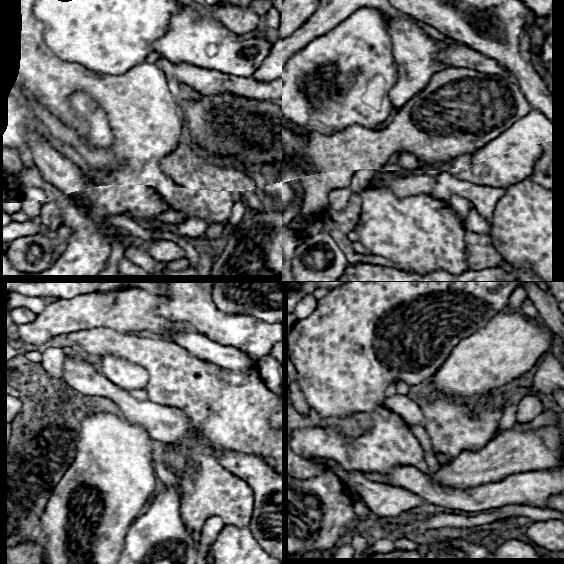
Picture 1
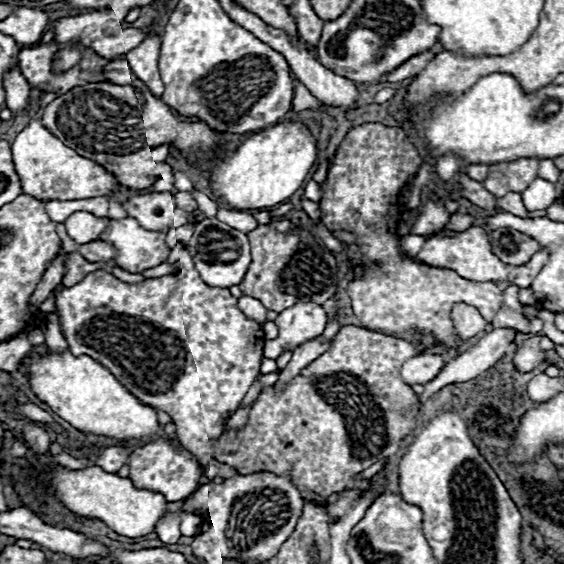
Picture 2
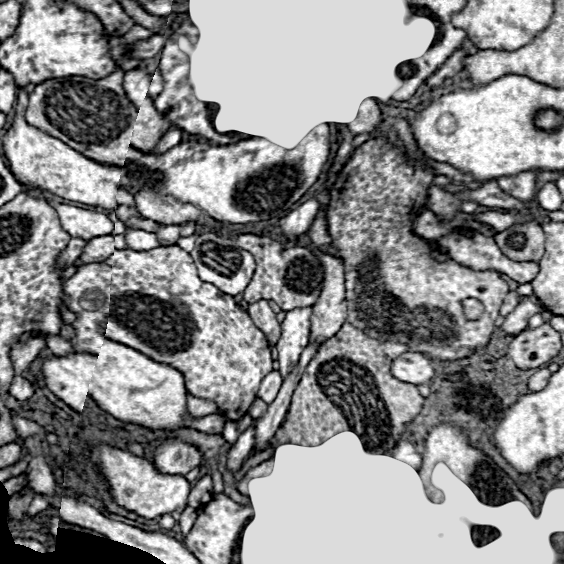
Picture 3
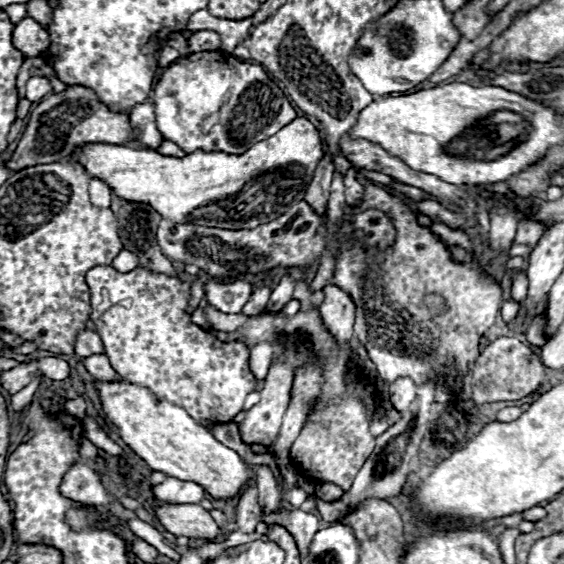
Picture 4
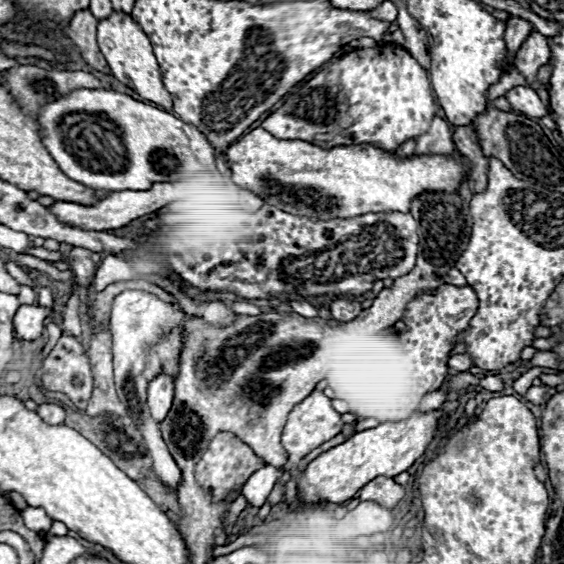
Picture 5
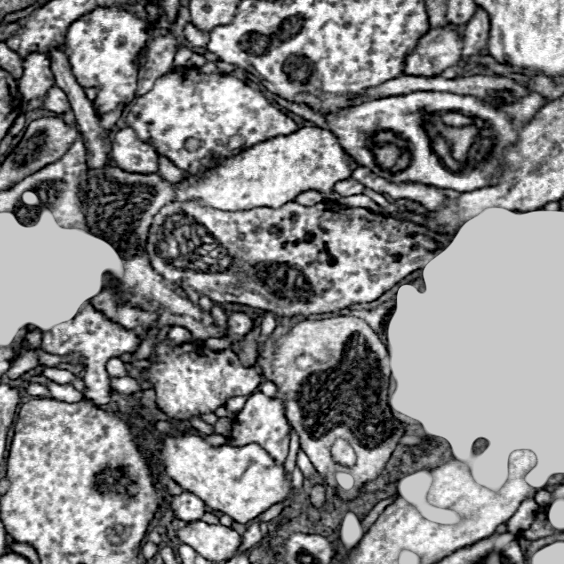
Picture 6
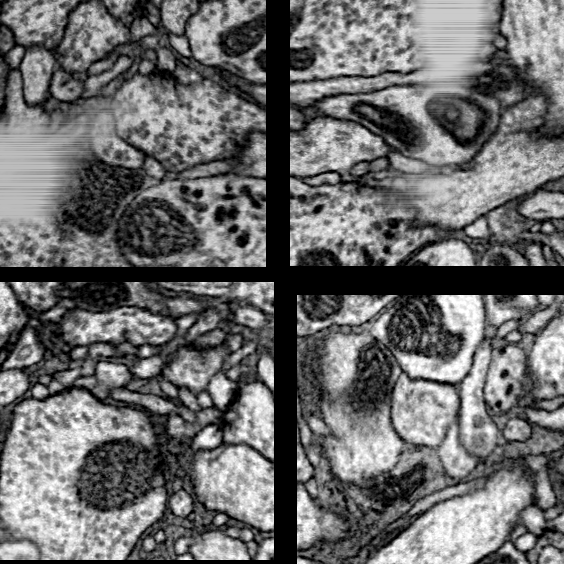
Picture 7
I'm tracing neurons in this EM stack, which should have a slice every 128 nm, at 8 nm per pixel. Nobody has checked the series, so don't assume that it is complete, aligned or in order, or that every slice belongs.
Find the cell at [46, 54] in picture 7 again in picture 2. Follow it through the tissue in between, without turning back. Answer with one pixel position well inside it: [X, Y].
[27, 25]

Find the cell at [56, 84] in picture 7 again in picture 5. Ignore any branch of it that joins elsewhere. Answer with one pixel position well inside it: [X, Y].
[525, 100]

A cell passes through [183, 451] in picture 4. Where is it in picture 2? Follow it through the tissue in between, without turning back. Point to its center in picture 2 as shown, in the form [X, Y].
[83, 393]

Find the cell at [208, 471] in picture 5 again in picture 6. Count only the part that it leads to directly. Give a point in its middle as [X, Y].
[342, 453]

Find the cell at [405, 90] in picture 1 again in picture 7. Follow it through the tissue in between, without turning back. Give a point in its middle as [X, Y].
[103, 140]

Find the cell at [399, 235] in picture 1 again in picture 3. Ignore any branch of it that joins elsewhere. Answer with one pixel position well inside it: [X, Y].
[123, 213]

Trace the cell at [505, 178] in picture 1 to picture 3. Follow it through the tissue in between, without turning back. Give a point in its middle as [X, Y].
[254, 182]

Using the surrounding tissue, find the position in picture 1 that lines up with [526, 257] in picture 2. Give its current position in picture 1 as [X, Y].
[22, 266]

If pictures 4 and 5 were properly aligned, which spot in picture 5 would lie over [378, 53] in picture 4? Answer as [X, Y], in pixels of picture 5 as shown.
[161, 67]

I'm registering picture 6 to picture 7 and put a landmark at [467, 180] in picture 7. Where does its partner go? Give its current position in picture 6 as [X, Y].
[457, 202]

